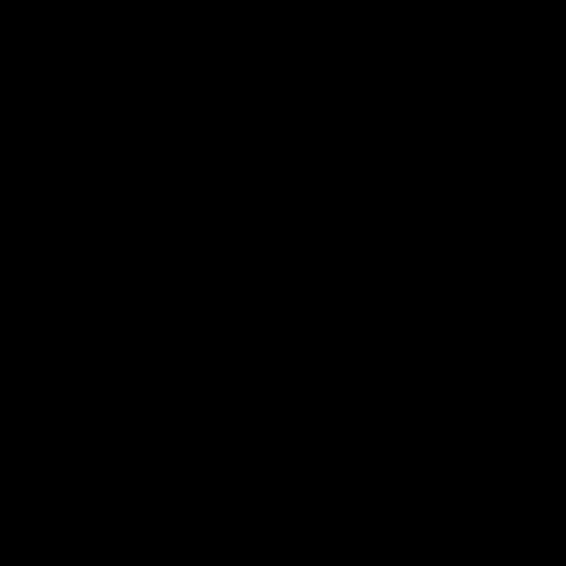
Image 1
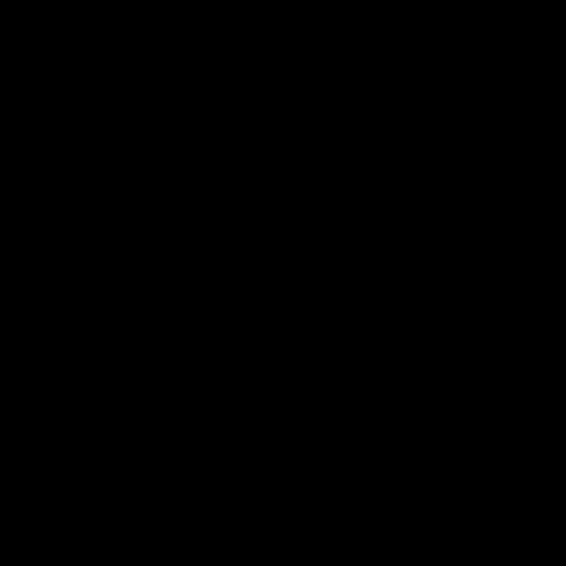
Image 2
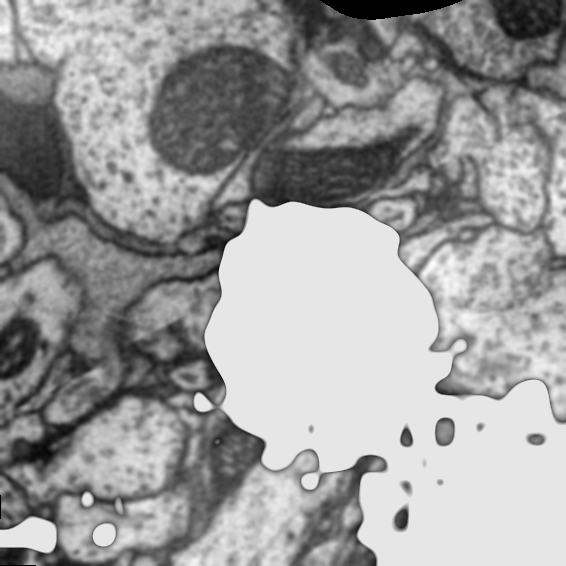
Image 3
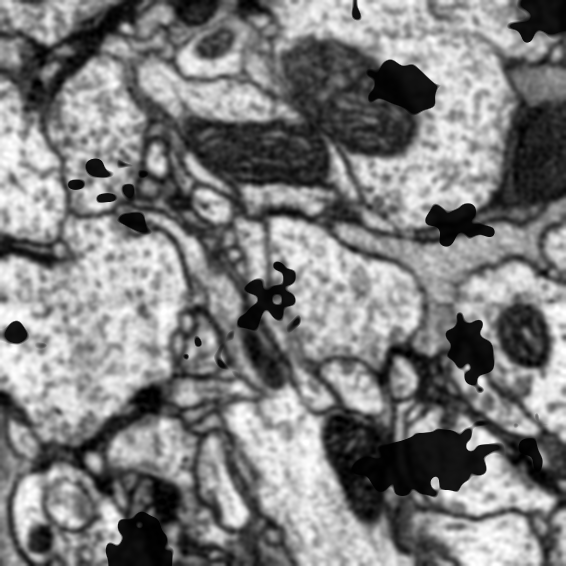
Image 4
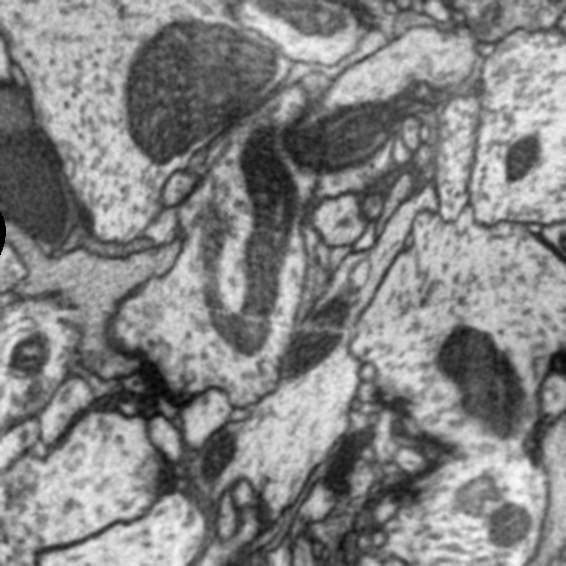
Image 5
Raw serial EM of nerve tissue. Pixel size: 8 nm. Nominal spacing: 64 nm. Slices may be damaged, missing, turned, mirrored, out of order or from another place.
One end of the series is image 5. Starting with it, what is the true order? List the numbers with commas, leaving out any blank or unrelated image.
5, 3, 4

